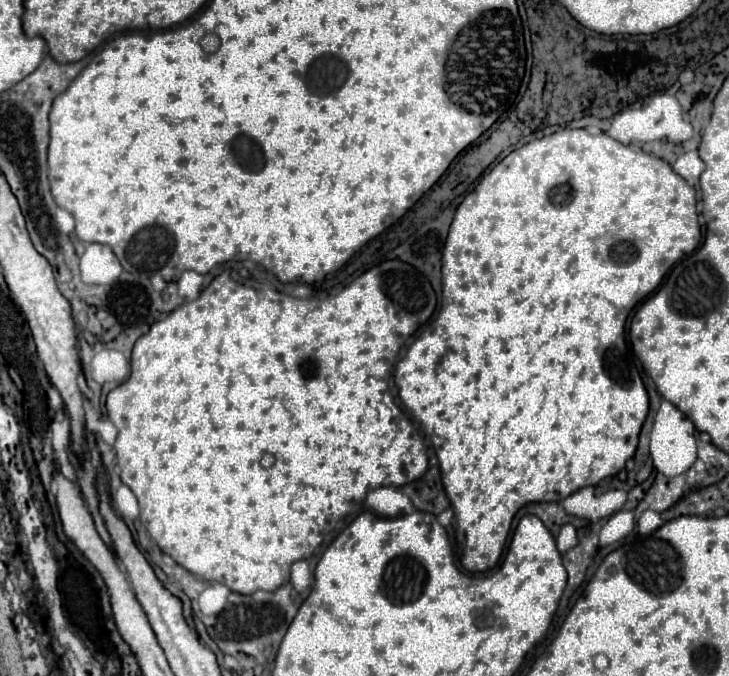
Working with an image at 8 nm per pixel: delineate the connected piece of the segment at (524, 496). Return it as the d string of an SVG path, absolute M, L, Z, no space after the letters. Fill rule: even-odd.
M580 128L580 130L558 130L554 134L548 134L548 136L542 136L538 140L532 140L528 144L524 144L522 148L518 150L512 150L504 160L500 160L478 184L472 192L466 194L466 198L460 202L460 206L456 208L456 214L454 214L454 220L450 224L450 232L448 232L448 238L446 238L446 244L444 244L444 252L442 252L442 304L440 304L440 310L438 310L438 316L428 324L428 328L424 328L424 332L418 336L418 340L410 346L410 350L406 352L406 356L398 362L396 366L396 372L394 372L394 382L398 386L398 396L400 400L404 402L404 406L414 414L416 420L420 420L420 426L426 434L426 438L432 442L432 446L436 448L436 456L438 456L439 468L441 472L441 481L446 496L450 502L451 508L454 512L454 529L453 535L453 553L460 554L460 564L470 570L470 572L486 572L486 570L492 570L498 560L500 560L500 554L502 554L502 548L506 544L506 536L510 532L510 524L512 524L512 518L514 514L524 506L524 504L530 504L530 502L560 502L564 500L568 494L584 488L584 486L594 486L598 484L600 480L604 480L606 476L614 476L618 474L626 460L634 456L636 452L636 446L638 446L638 434L640 434L640 428L646 420L646 414L648 414L648 394L646 394L646 388L640 378L639 374L634 372L630 374L628 370L628 362L626 362L626 340L624 340L624 326L630 316L630 312L636 308L638 302L642 302L646 296L654 293L654 290L660 286L665 276L670 269L680 261L680 258L694 252L700 244L700 226L698 226L698 216L696 216L696 192L694 188L684 182L684 178L680 178L668 162L660 160L658 156L654 154L646 154L646 152L640 152L640 150L634 150L630 146L624 146L620 144L618 140L610 138L608 134L590 134L588 130Z

